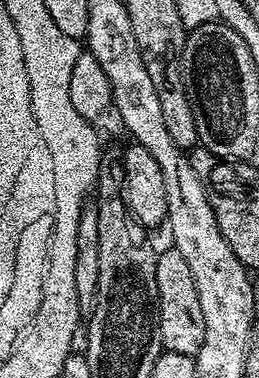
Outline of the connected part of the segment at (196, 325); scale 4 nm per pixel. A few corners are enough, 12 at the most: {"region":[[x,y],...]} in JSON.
{"region":[[175,247],[156,253],[157,333],[164,351],[196,357],[199,290]]}

